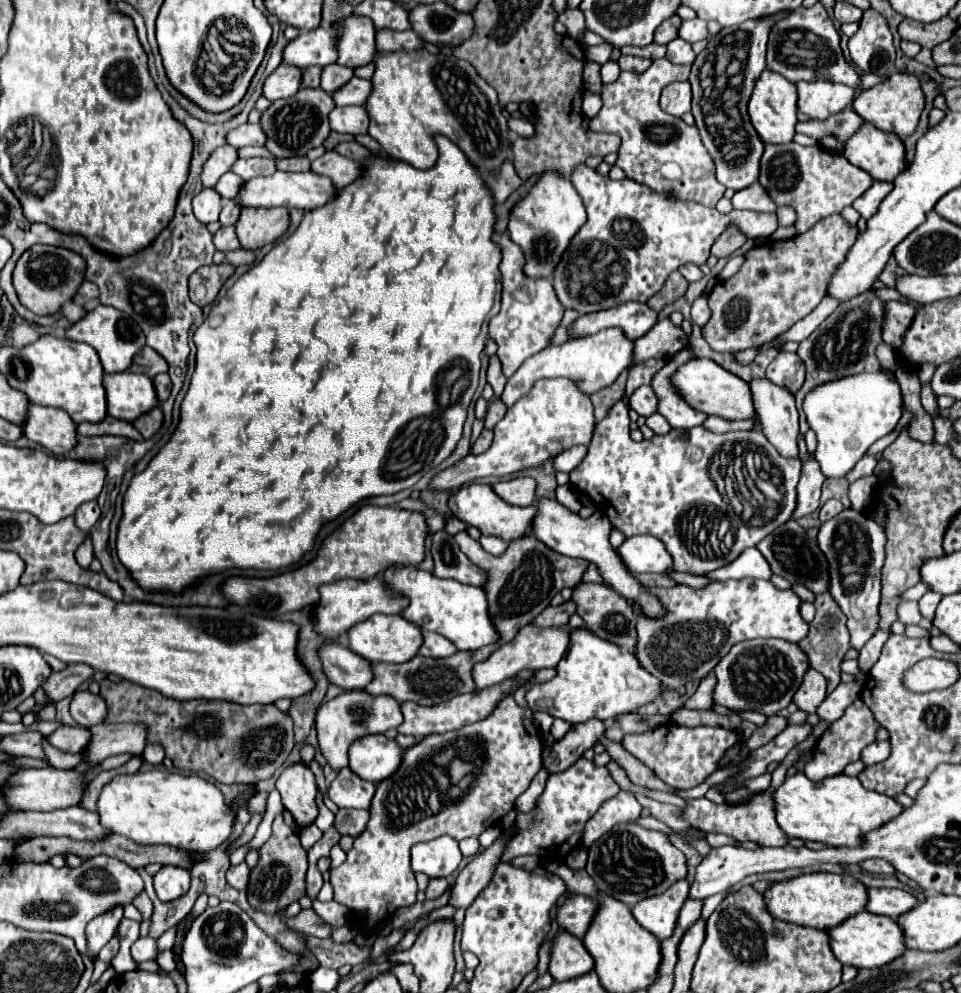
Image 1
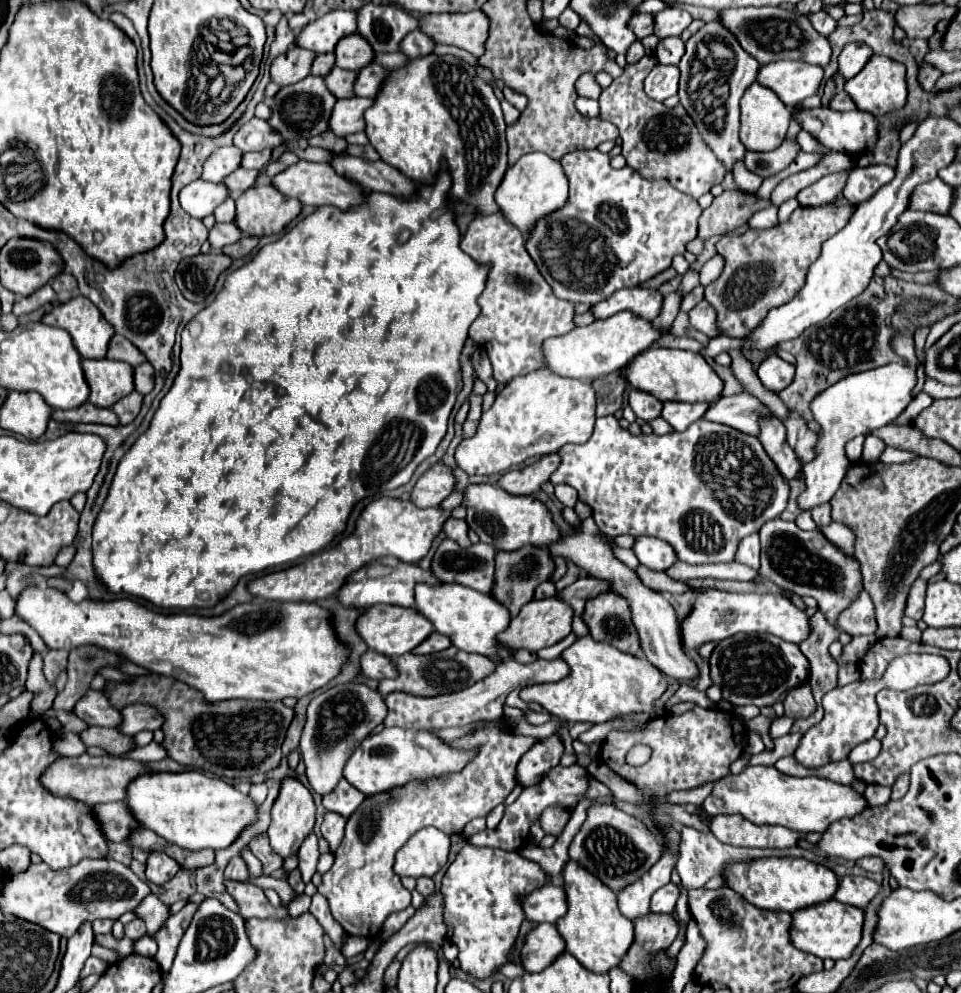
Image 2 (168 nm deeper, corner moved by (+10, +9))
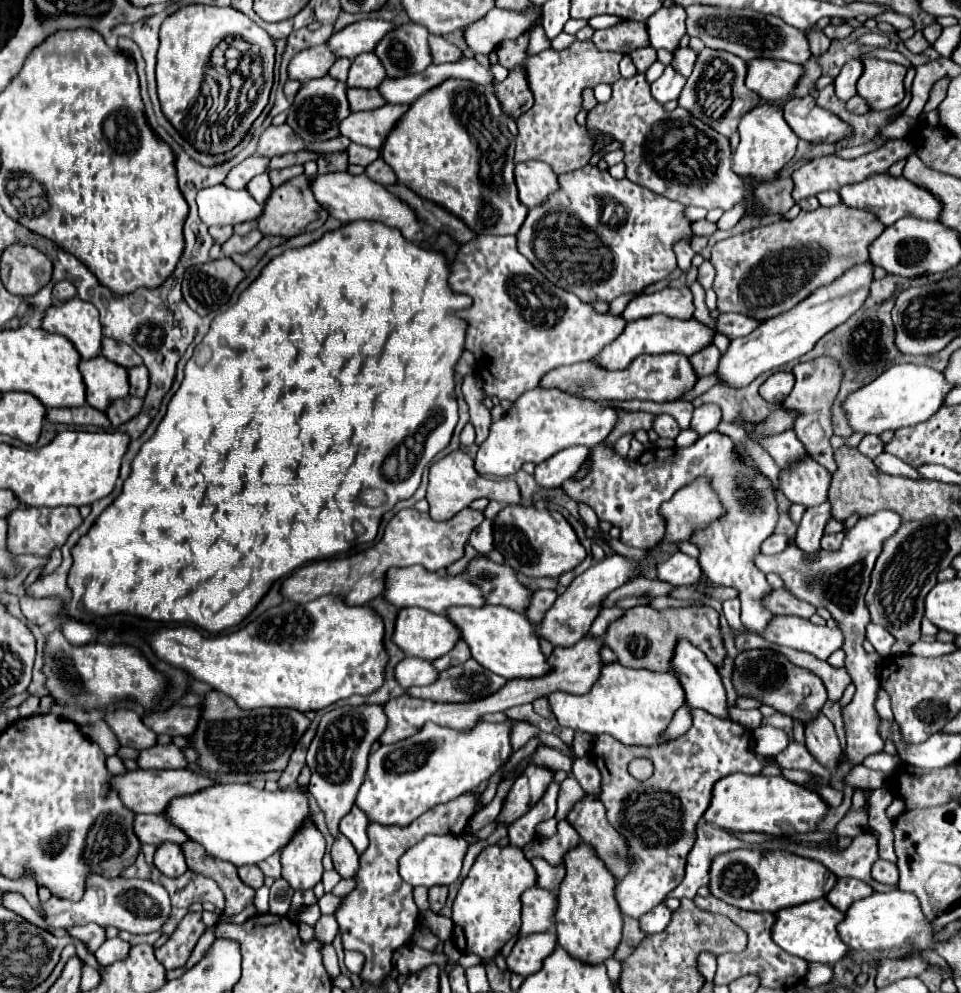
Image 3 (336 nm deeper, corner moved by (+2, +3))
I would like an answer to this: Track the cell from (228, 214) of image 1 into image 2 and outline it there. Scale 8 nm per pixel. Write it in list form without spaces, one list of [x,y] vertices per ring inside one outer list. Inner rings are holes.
[[[230,195],[222,205],[218,205],[218,209],[214,211],[216,221],[234,221],[234,197]]]

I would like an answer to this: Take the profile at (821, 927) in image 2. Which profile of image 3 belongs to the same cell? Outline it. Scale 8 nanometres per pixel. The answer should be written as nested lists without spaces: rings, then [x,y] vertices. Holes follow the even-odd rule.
[[[816,899],[816,901],[808,901],[802,905],[776,911],[774,917],[776,921],[772,925],[772,939],[786,953],[802,957],[810,963],[816,961],[826,965],[834,965],[846,957],[848,947],[840,941],[836,931],[836,925],[842,921],[842,911],[836,911],[826,899]]]

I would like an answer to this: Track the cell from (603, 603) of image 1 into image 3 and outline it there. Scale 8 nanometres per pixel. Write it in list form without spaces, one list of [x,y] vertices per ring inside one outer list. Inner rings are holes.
[[[634,607],[628,609],[626,615],[612,623],[604,635],[606,645],[618,655],[618,661],[632,669],[650,669],[650,671],[672,671],[672,655],[674,647],[678,645],[678,639],[688,639],[692,645],[696,645],[706,657],[714,663],[714,667],[722,667],[726,649],[724,649],[724,637],[720,633],[720,621],[718,611],[712,607],[686,607],[686,609],[666,609],[666,611],[654,611],[652,607]]]

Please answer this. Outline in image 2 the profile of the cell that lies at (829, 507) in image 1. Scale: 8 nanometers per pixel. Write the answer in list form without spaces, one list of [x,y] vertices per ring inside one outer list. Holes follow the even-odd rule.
[[[830,503],[818,505],[818,509],[810,509],[810,515],[812,515],[812,519],[816,521],[818,527],[820,525],[828,525],[832,521],[832,517],[830,517]]]

